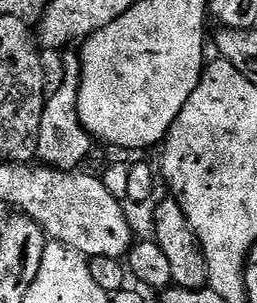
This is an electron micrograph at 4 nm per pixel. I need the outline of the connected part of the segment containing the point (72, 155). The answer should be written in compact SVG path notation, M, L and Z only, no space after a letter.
M68 51L63 54L63 57L64 78L53 93L51 90L47 94L42 111L42 127L38 127L35 160L39 164L50 166L51 169L61 169L70 173L79 170L83 166L80 164L91 155L94 138L86 131L80 118L80 54L76 51Z

